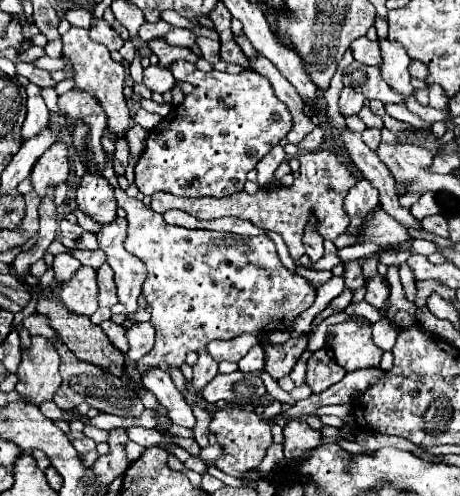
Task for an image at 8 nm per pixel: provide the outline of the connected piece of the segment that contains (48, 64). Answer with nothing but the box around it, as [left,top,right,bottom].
[33,55,65,71]

